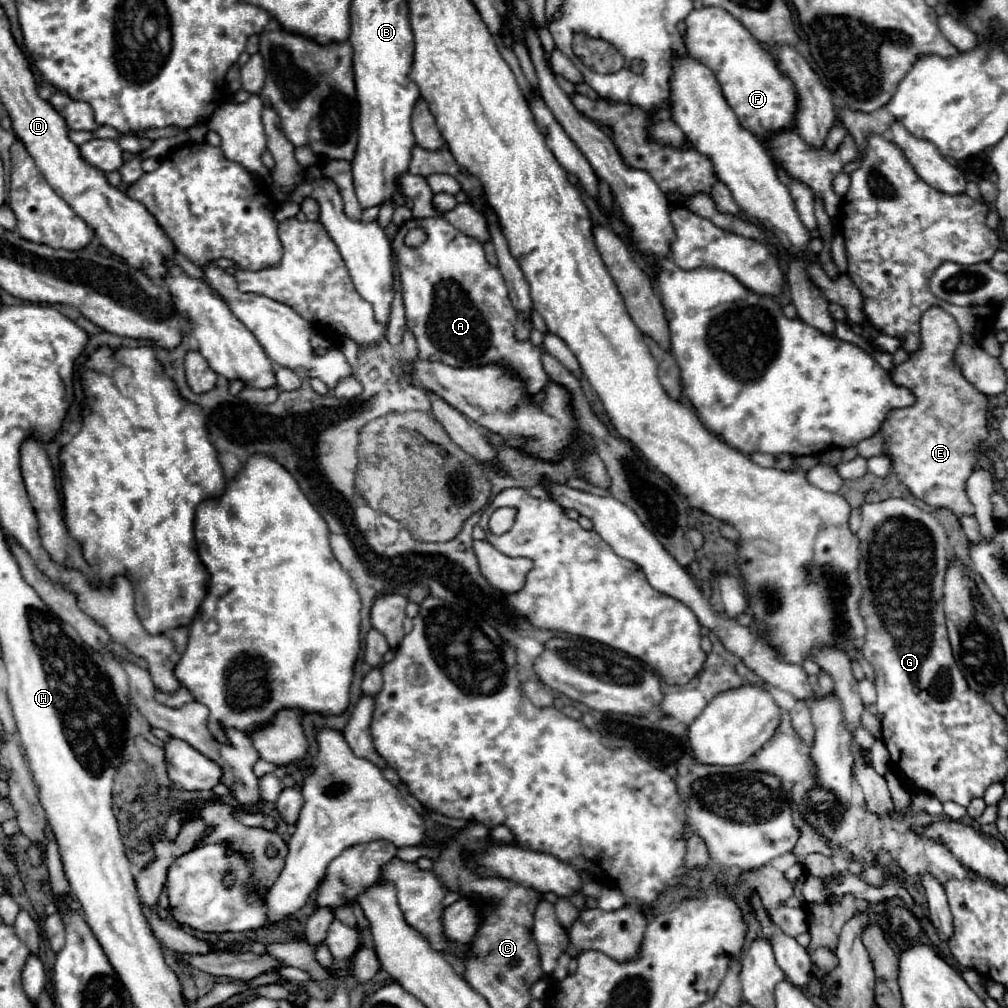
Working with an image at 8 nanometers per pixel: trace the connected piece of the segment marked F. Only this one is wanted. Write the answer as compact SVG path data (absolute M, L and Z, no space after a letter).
M723 8L693 10L687 20L685 46L689 56L715 74L721 84L723 96L731 110L737 114L741 126L753 132L757 138L767 140L775 132L795 126L797 114L797 90L793 82L779 70L777 58L763 48L763 44L751 36L751 32Z

